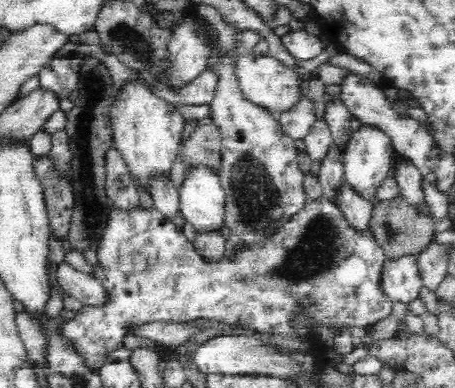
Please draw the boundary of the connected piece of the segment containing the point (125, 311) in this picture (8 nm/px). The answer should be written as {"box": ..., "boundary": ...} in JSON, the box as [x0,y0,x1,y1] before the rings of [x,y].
{"box":[57,194,393,371],"boundary":[[[324,194],[319,196],[319,198],[307,200],[301,206],[301,210],[297,210],[291,218],[287,219],[285,223],[282,223],[265,242],[245,243],[236,240],[235,252],[233,252],[232,258],[225,258],[223,254],[221,254],[221,258],[204,258],[204,255],[196,250],[194,244],[189,242],[185,235],[183,235],[183,231],[172,220],[169,220],[164,214],[161,214],[161,211],[157,210],[155,206],[150,210],[145,210],[139,203],[137,206],[121,207],[115,206],[110,202],[105,226],[102,228],[101,238],[97,240],[95,252],[99,259],[99,264],[93,267],[93,275],[91,277],[101,283],[102,288],[105,289],[105,298],[102,299],[101,304],[98,306],[83,304],[79,312],[75,314],[73,320],[70,322],[60,321],[57,324],[57,333],[61,335],[61,340],[65,341],[65,345],[69,345],[69,349],[73,349],[73,352],[77,353],[77,357],[81,357],[81,364],[85,365],[85,368],[93,371],[97,371],[105,364],[105,358],[107,358],[109,352],[113,352],[117,348],[123,348],[123,338],[129,332],[133,332],[133,330],[136,332],[137,329],[140,329],[143,325],[148,325],[150,322],[187,323],[197,318],[205,318],[209,321],[225,322],[229,326],[249,326],[255,333],[265,332],[265,334],[277,334],[277,336],[297,338],[297,332],[291,326],[291,320],[293,318],[307,316],[307,326],[309,326],[308,322],[313,320],[313,324],[317,322],[319,326],[331,328],[335,336],[340,330],[349,328],[349,326],[363,326],[363,328],[365,326],[373,326],[375,322],[379,322],[379,320],[391,315],[393,306],[392,299],[386,294],[381,284],[382,268],[386,261],[385,251],[377,244],[376,238],[373,236],[369,226],[365,230],[357,230],[345,218],[338,204],[331,198],[327,198]]]}

